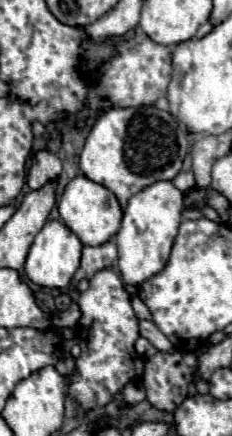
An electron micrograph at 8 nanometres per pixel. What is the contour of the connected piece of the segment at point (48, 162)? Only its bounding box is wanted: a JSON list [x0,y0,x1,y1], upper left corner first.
[28,151,62,189]

